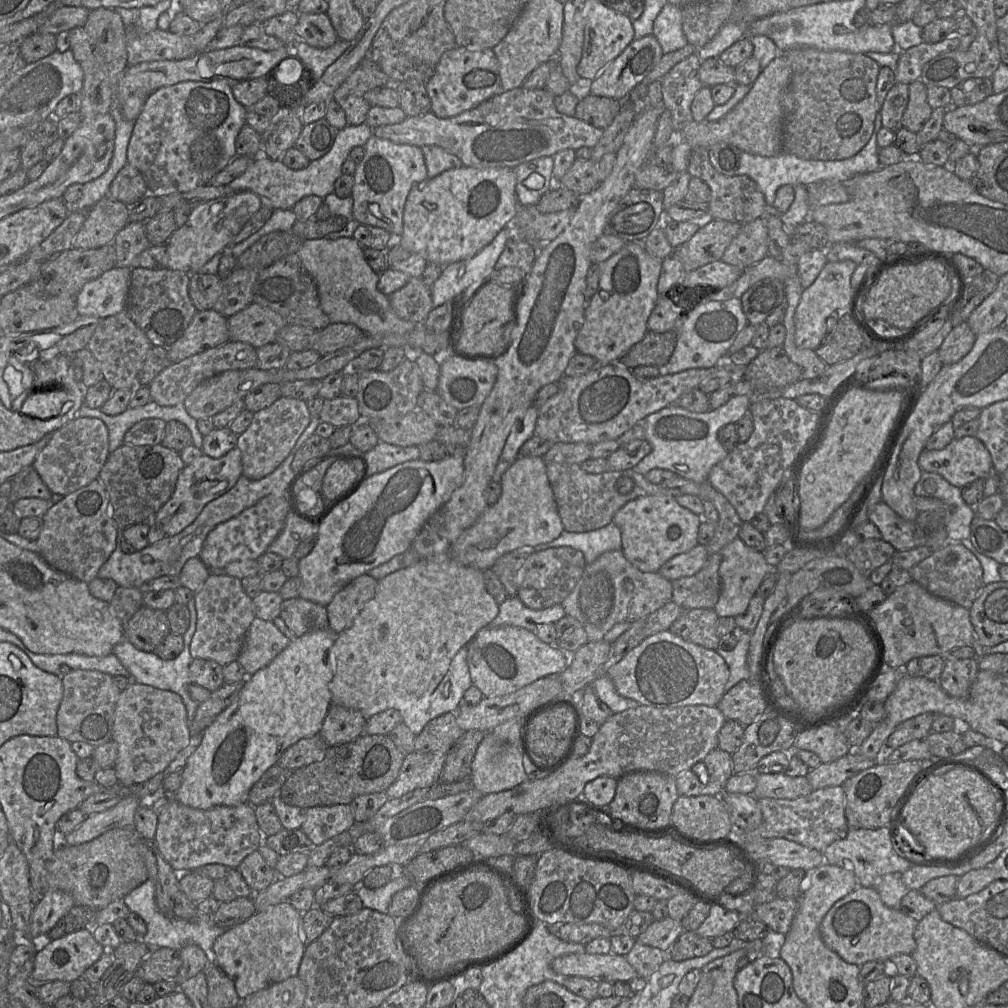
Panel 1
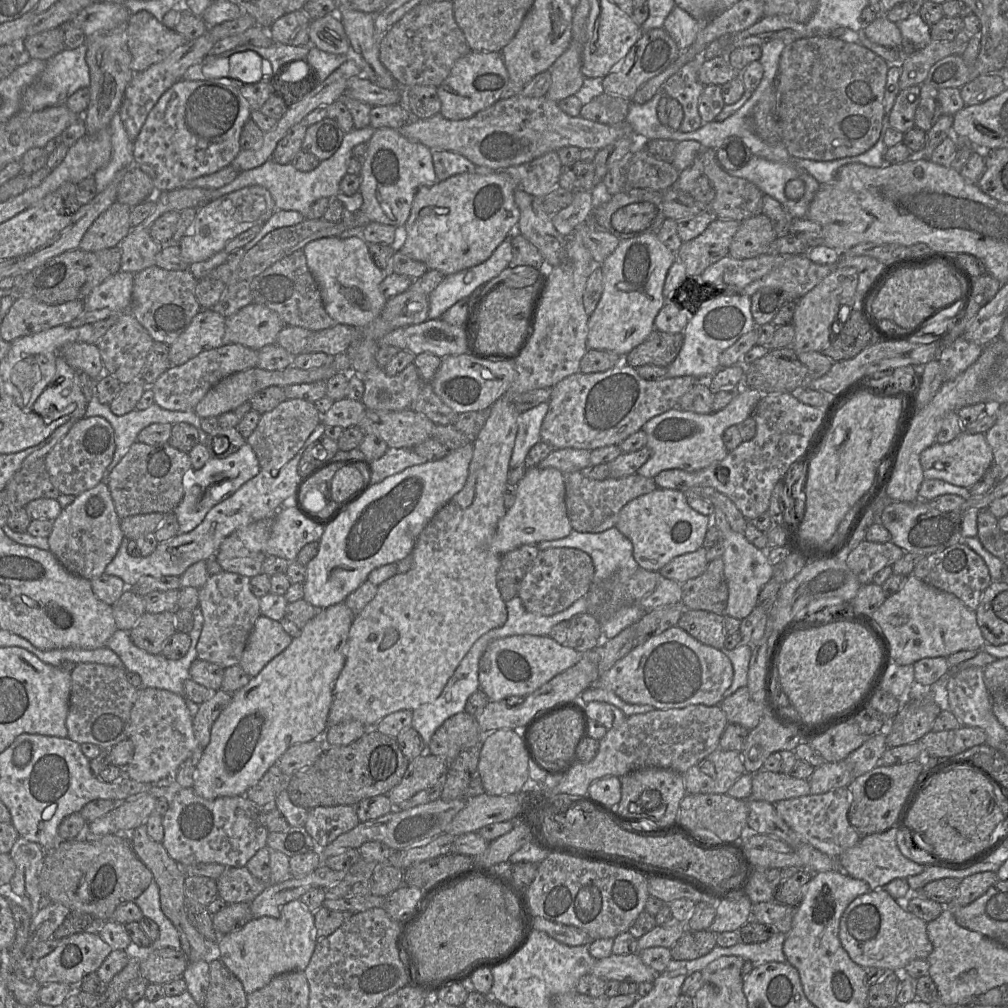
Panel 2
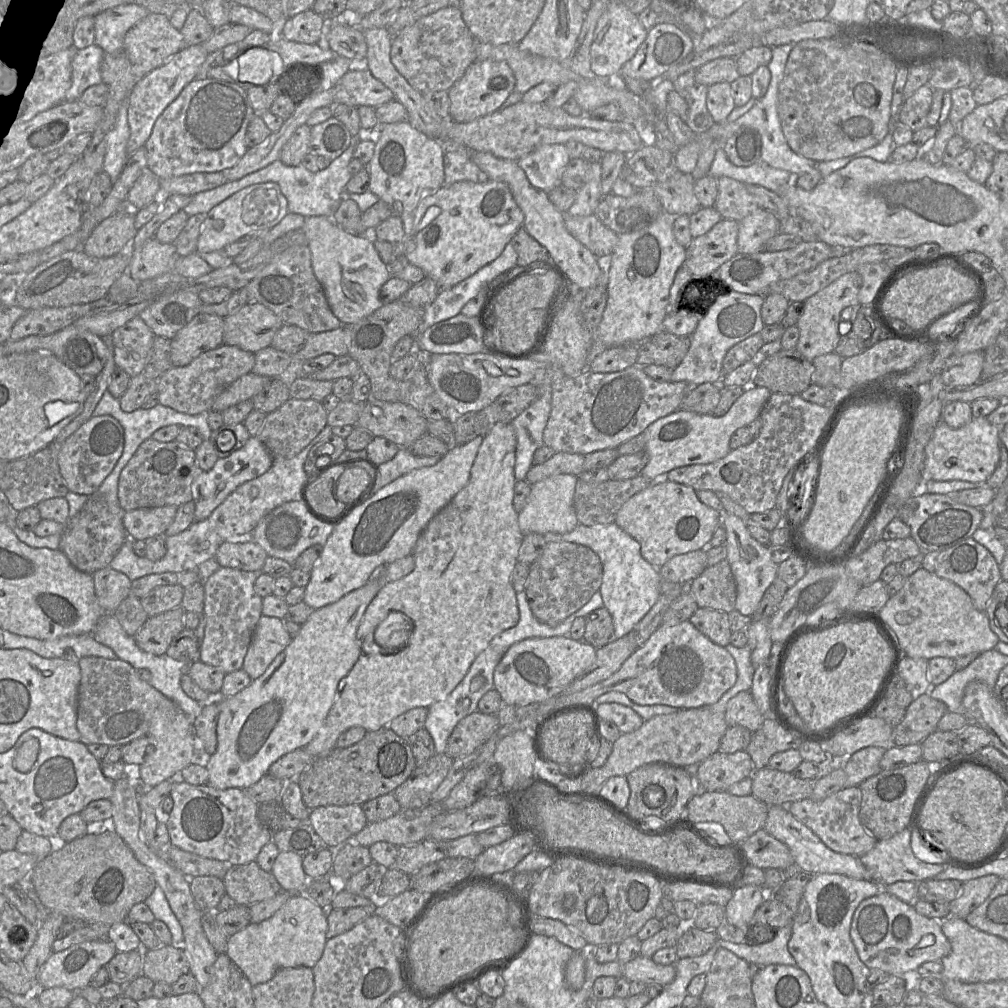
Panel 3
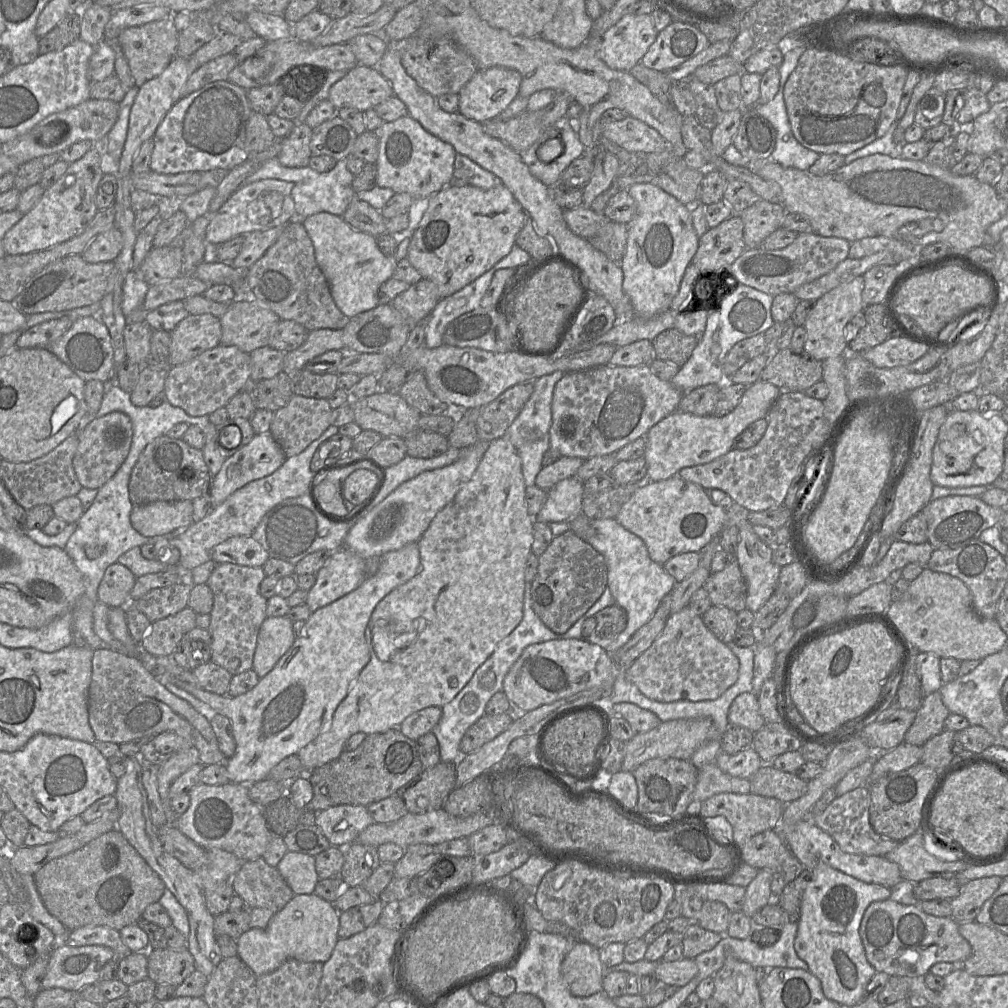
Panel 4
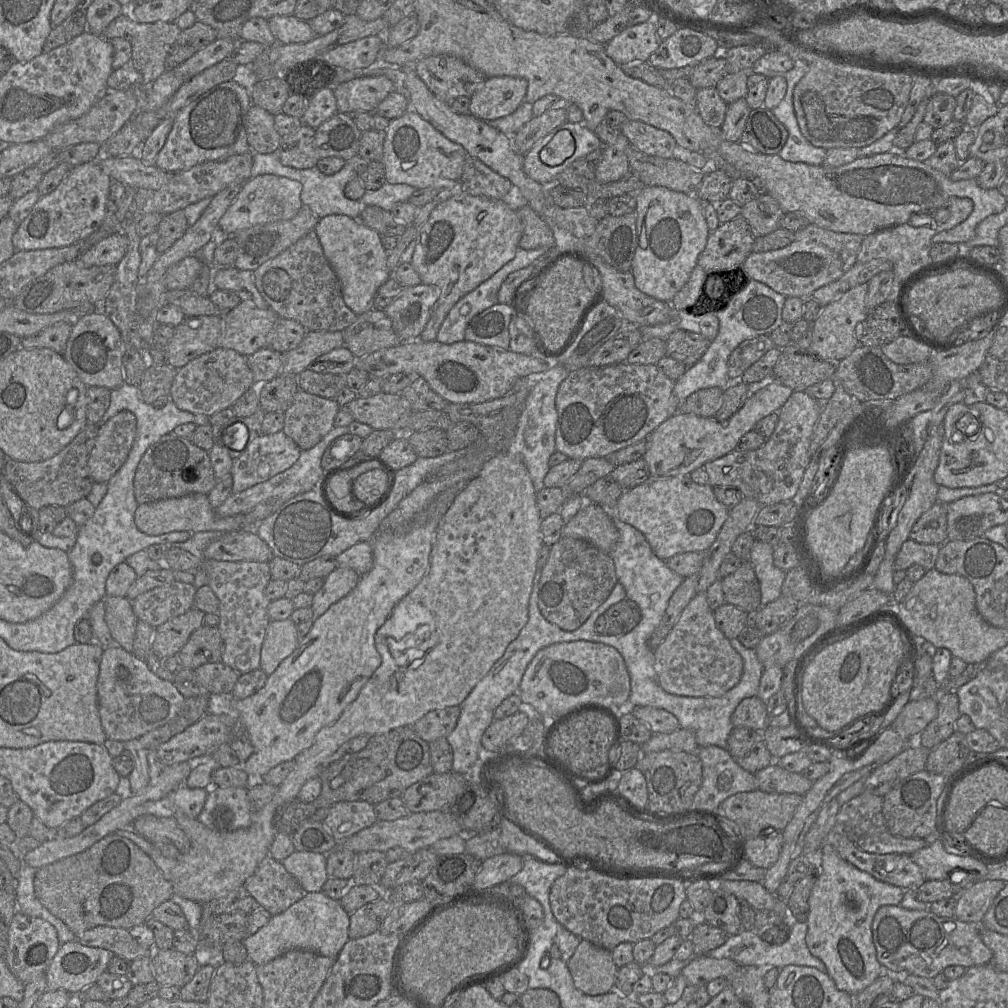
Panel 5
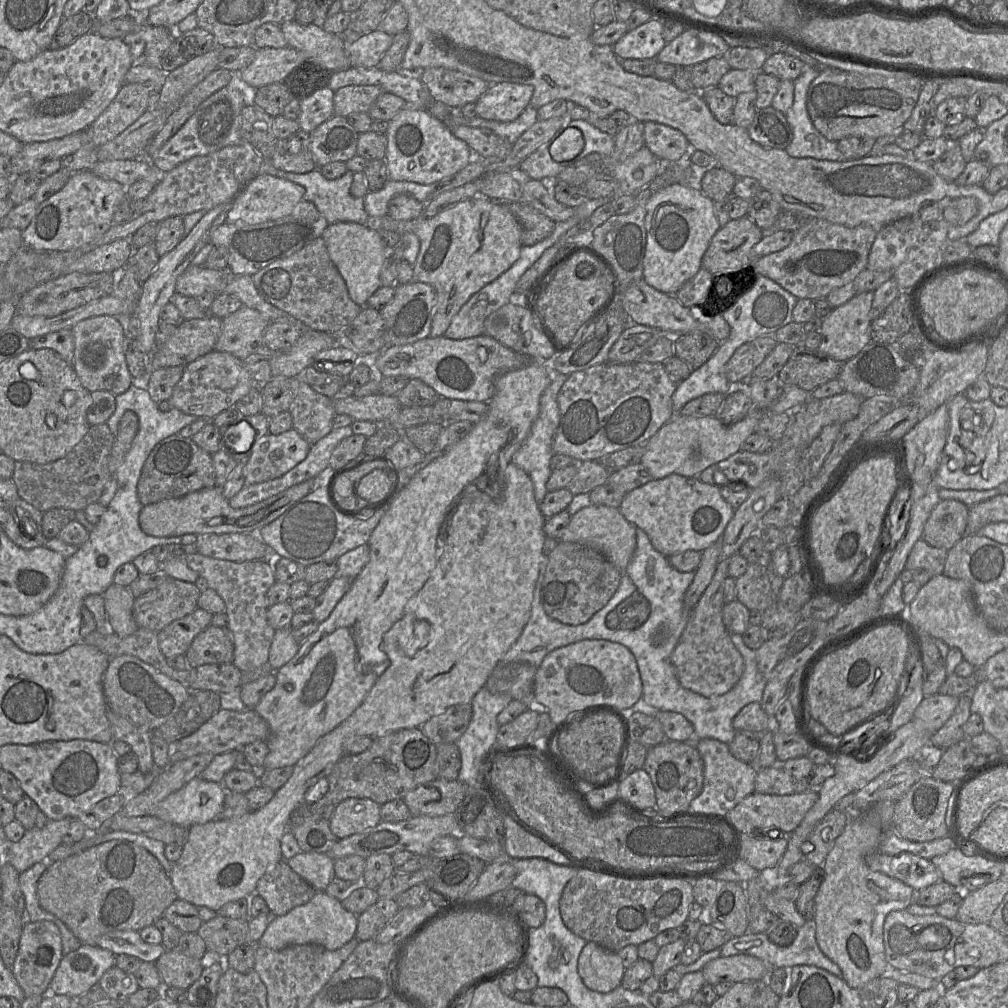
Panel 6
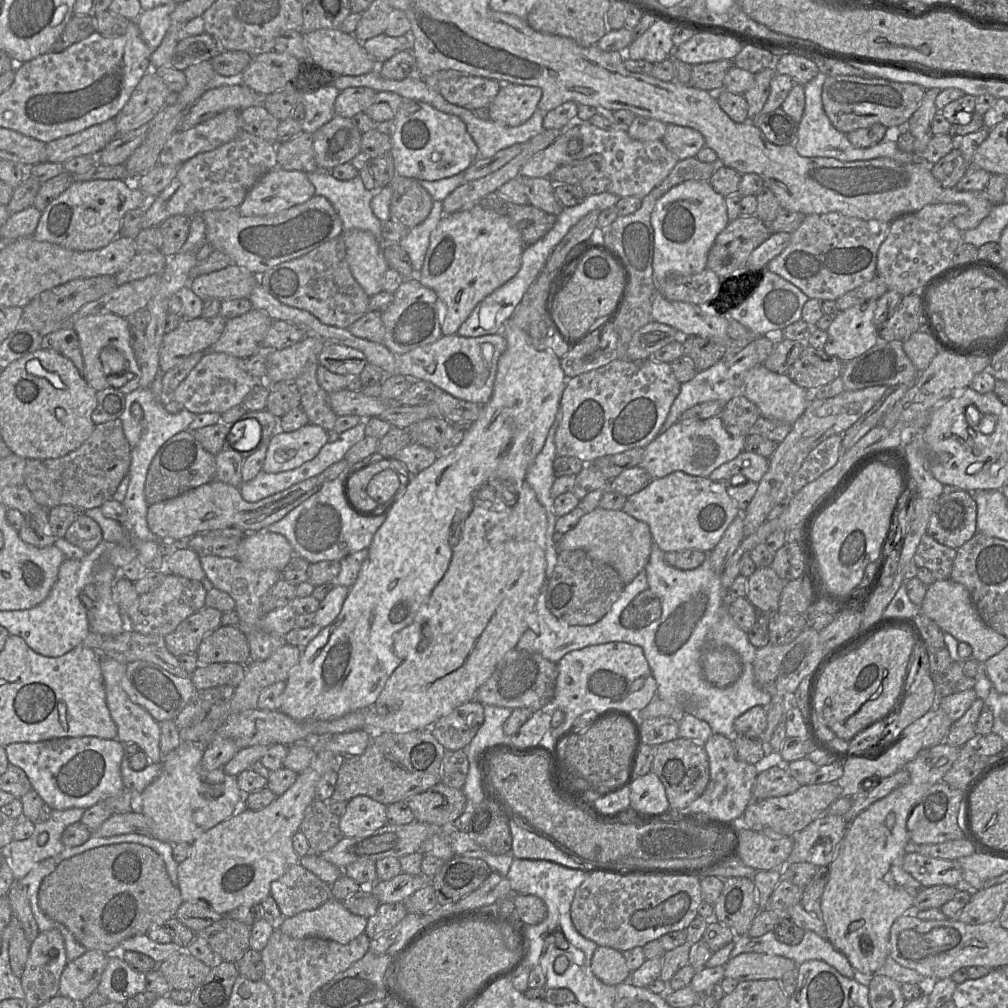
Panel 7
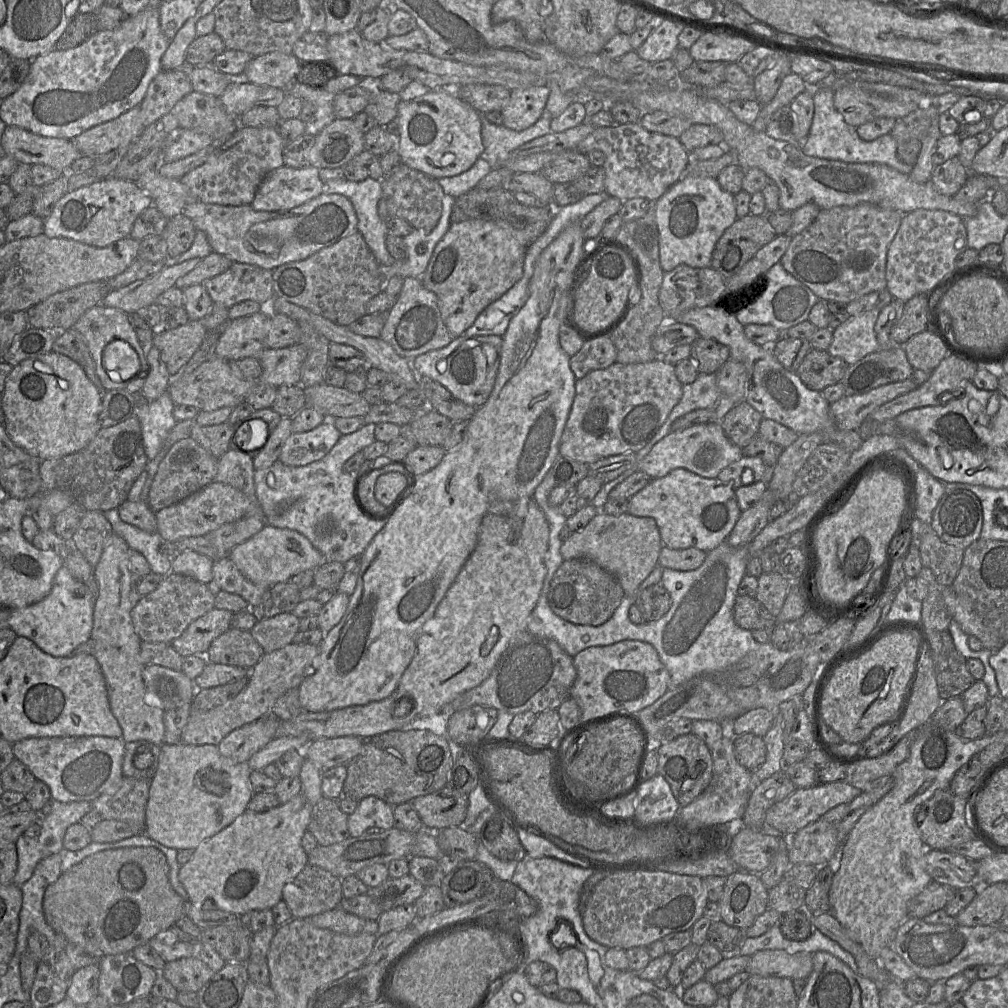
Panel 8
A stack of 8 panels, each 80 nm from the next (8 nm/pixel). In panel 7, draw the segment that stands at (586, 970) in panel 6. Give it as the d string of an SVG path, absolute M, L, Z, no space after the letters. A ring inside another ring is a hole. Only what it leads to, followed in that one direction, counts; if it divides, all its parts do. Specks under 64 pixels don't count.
M598 946L591 960L593 974L609 986L626 982L630 972L623 953L615 949Z

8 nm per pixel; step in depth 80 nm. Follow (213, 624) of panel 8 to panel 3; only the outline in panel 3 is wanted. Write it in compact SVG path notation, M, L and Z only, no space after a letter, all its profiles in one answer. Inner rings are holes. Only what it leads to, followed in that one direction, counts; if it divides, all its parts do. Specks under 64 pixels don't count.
M177 607L149 617L133 638L145 652L163 655L173 638L185 629L185 613L183 608Z

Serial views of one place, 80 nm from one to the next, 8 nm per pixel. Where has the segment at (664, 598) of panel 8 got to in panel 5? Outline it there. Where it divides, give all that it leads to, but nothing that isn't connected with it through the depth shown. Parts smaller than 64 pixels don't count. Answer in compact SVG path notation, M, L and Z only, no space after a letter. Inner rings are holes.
M625 598L601 614L595 622L595 631L602 635L623 635L631 631L640 621L638 605Z

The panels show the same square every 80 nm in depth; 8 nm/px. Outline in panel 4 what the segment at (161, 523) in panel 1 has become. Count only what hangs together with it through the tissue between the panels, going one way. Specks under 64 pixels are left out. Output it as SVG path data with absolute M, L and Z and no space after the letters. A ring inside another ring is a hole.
M268 432L256 434L249 444L227 458L220 471L212 477L208 495L212 508L221 505L231 494L246 484L275 472L287 459L281 447Z

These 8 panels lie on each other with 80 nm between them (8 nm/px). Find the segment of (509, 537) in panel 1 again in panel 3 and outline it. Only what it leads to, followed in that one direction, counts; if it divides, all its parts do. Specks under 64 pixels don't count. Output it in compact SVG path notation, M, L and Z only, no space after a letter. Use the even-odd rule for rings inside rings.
M559 474L548 477L531 486L531 492L526 506L518 513L518 524L525 535L537 533L566 534L578 525L574 509L574 493L578 476Z

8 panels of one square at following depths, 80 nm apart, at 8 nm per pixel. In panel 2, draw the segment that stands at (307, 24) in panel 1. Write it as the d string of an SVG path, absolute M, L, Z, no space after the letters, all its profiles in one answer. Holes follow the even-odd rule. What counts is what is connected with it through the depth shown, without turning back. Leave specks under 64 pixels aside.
M337 13L312 19L309 26L309 38L311 45L322 51L349 54L349 40Z

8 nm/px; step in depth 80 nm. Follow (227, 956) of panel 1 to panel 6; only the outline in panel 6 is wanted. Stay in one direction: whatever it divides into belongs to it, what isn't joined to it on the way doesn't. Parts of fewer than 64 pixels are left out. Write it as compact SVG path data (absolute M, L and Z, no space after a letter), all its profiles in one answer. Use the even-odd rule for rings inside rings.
M317 891L306 904L293 908L285 915L272 916L272 921L258 945L273 950L282 950L292 945L314 944L335 951L355 938L357 923L358 915L346 910L342 901L323 891Z

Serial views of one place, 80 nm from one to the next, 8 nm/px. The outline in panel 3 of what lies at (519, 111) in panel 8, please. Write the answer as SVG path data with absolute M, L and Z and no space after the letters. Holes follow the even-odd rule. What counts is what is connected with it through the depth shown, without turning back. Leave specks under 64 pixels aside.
M476 59L448 90L449 117L455 122L466 123L492 114L500 109L515 90L515 77L506 62Z

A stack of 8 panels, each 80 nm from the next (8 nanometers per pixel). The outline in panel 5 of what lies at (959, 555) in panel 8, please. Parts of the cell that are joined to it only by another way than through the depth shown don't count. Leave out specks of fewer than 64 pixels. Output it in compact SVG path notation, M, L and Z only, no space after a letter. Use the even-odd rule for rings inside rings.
M907 539L901 546L894 561L894 570L907 570L912 565L920 565L926 571L935 568L940 550L938 544L922 544Z

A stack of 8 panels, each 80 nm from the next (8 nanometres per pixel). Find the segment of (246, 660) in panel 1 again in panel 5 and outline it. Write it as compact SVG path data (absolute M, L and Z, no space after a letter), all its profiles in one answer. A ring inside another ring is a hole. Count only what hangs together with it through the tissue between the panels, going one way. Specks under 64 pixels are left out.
M289 618L270 621L263 640L260 669L268 676L291 655L299 645L297 625Z

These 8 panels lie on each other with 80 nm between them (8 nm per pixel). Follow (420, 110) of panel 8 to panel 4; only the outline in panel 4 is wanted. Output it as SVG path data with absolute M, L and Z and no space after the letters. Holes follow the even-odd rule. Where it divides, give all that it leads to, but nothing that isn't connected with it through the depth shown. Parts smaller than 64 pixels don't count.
M410 115L403 116L393 122L384 122L380 129L378 131L373 131L376 133L379 137L379 156L376 162L376 167L377 167L377 186L381 188L390 188L392 189L396 194L398 193L407 193L413 196L415 199L423 199L423 198L430 198L446 186L450 185L451 178L453 176L454 172L454 162L455 162L455 157L457 155L456 150L454 147L446 143L436 136L432 135L428 131L426 131L423 126L413 119Z

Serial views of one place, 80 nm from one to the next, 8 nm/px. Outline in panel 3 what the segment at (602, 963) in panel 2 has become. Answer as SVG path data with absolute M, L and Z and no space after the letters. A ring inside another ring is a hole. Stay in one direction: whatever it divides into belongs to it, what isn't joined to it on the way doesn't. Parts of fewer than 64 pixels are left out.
M641 954L623 964L622 977L629 981L665 986L674 980L675 975L676 971L673 965L657 964L651 958L644 957Z

